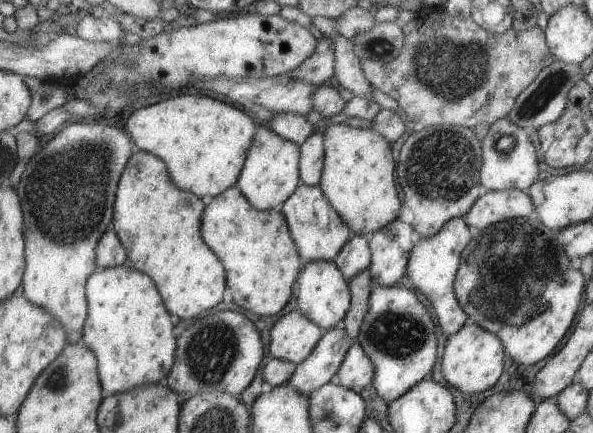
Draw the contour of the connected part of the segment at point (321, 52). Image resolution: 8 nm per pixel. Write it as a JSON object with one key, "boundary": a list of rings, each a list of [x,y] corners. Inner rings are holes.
{"boundary":[[[322,35],[316,41],[315,51],[302,64],[284,75],[296,77],[301,81],[309,82],[310,85],[321,85],[333,75],[332,45],[333,40],[326,35]]]}

